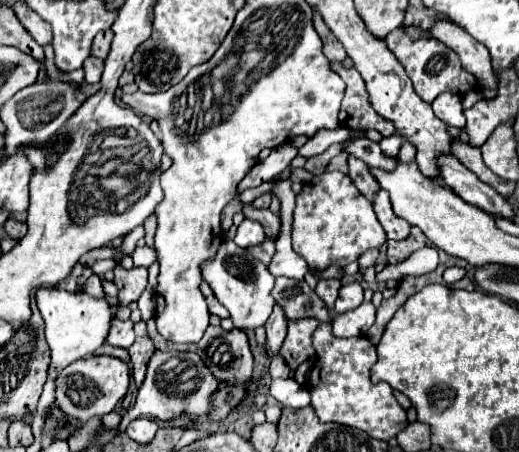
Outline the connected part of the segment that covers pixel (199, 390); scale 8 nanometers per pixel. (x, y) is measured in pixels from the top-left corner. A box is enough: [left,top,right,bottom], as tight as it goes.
[118,350,220,432]

